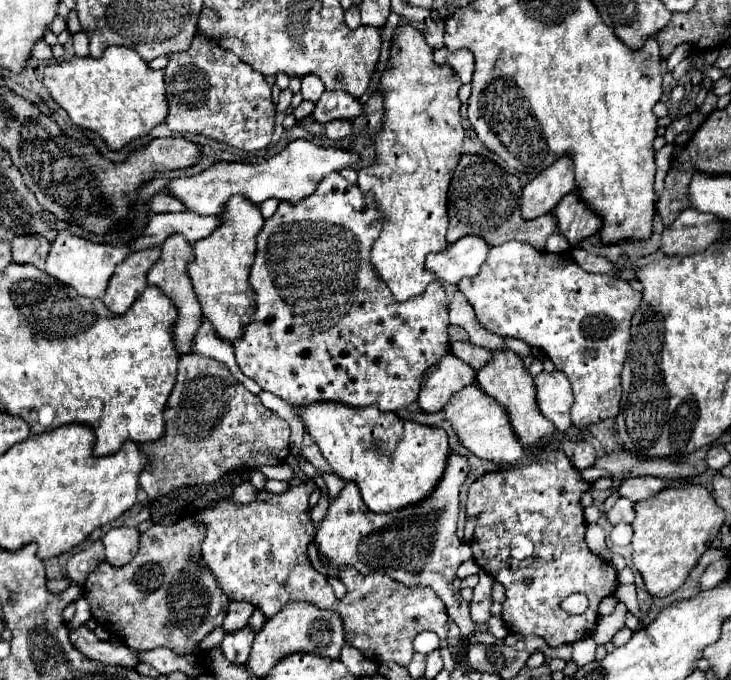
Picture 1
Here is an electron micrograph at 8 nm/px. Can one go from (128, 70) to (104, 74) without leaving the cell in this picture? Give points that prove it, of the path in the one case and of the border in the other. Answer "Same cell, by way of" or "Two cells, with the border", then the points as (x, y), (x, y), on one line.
Same cell, by way of (131, 76)

